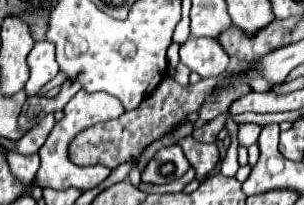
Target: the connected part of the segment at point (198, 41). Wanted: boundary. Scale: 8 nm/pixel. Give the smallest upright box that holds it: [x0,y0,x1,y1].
[179,38,229,78]

